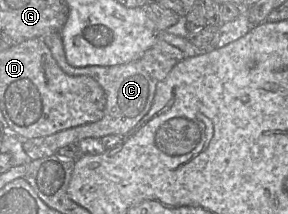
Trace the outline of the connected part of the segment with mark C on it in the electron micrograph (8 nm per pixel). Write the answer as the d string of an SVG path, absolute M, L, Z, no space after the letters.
M54 32L42 37L58 66L68 75L85 75L93 78L102 87L106 95L104 116L96 122L65 129L45 137L23 139L23 149L31 160L55 155L68 144L77 144L82 139L102 138L106 135L123 136L132 130L149 111L155 95L157 84L163 81L172 68L185 58L177 47L162 40L157 33L153 46L139 58L115 66L73 67L66 61L61 32Z

